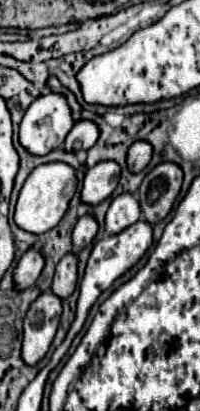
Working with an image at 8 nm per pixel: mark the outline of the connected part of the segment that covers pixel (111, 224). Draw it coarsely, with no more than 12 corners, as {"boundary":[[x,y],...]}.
{"boundary":[[120,194],[106,212],[108,234],[120,234],[140,220],[140,204]]}

